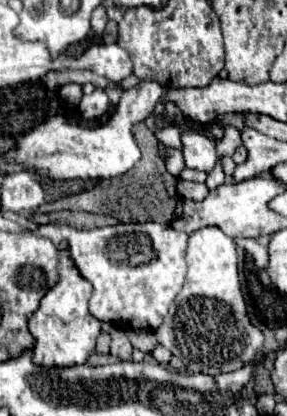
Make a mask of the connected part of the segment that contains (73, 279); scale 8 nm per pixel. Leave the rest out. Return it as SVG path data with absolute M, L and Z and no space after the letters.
M65 243L59 245L59 283L47 291L39 309L29 317L29 331L35 339L33 363L43 367L71 367L85 363L95 351L95 341L101 333L99 321L89 313L91 283L85 281L73 261L65 253Z

